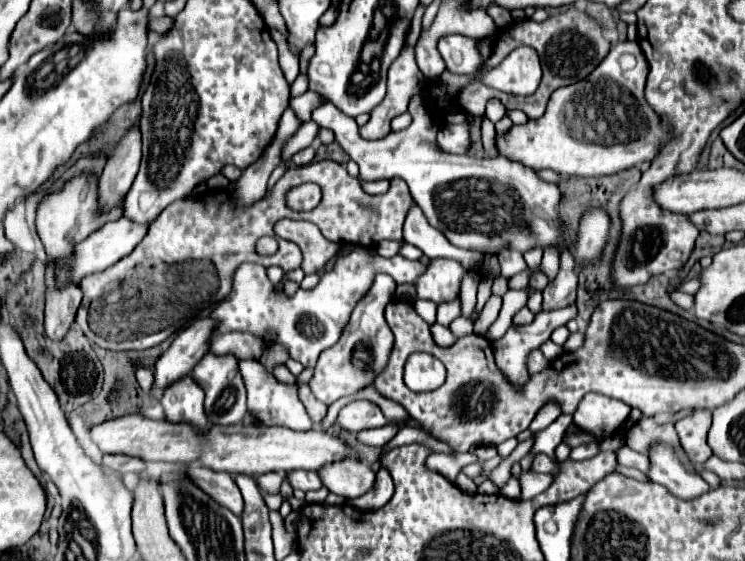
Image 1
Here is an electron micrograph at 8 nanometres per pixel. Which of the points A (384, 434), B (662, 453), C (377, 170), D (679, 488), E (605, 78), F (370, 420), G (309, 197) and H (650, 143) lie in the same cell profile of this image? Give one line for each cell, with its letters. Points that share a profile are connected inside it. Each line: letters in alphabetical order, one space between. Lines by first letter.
A
B D
C
E H
F
G

